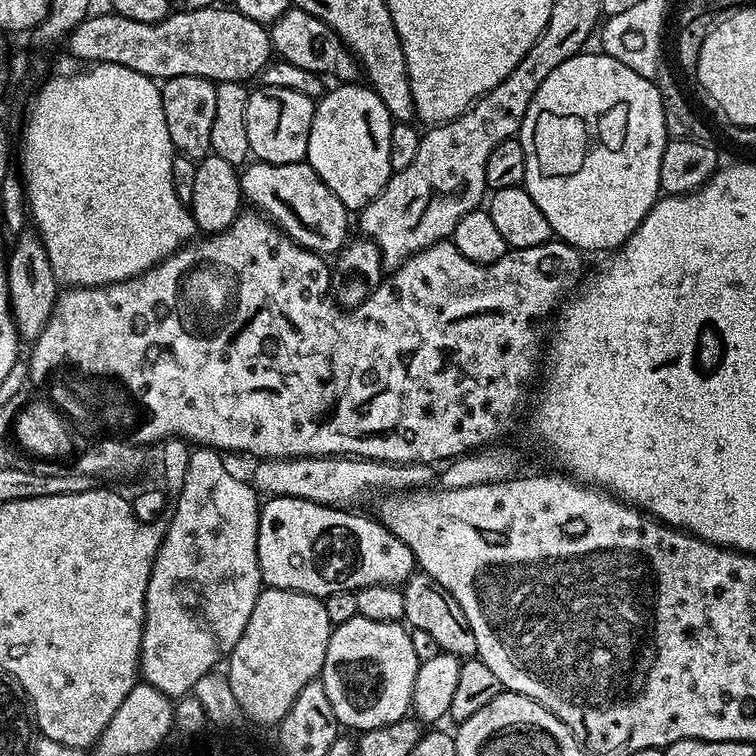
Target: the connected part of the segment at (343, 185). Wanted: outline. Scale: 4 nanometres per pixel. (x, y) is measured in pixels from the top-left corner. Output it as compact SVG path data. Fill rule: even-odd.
M340 82L335 86L315 101L306 163L334 190L344 208L359 210L378 198L393 174L390 130L394 121L374 89L360 82Z

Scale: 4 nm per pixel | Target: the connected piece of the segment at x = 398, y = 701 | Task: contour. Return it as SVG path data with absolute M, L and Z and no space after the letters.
M355 616L350 618L350 622L342 622L333 627L330 634L330 642L326 646L326 658L319 674L319 680L324 683L326 698L330 698L330 706L334 706L334 715L337 725L348 728L356 728L357 733L369 732L378 726L390 726L390 722L398 722L409 715L412 706L412 694L414 692L414 678L418 675L418 666L420 665L418 654L414 654L414 645L410 642L410 631L400 622L374 622L374 618L362 618Z

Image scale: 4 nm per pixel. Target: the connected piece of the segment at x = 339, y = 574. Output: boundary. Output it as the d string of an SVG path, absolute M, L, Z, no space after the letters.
M293 496L265 499L256 546L261 581L269 588L288 588L321 598L375 584L403 585L417 567L411 550L379 519L354 513Z

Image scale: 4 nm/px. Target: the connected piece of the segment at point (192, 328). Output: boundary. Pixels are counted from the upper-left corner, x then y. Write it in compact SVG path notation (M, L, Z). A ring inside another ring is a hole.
M244 210L226 230L204 234L185 243L161 264L155 264L144 275L135 276L133 280L104 284L101 288L65 287L57 295L56 305L46 326L31 345L32 357L27 357L26 360L28 375L33 381L43 382L52 364L66 364L91 376L111 376L131 392L141 392L144 404L148 404L148 412L152 412L148 428L140 432L140 436L144 436L144 446L156 446L170 436L178 436L196 446L223 450L225 453L249 452L255 458L351 456L365 460L384 460L388 464L432 466L435 465L435 460L447 462L465 452L475 452L503 437L500 435L511 426L512 419L527 402L532 379L535 376L537 379L542 349L546 344L544 319L552 311L553 315L561 301L577 287L581 279L580 271L584 268L583 259L585 257L580 249L553 238L538 246L509 248L502 254L502 258L492 264L479 264L470 262L470 258L466 258L466 254L462 254L456 244L439 240L414 254L405 264L391 269L360 305L345 310L330 298L330 268L327 263L324 265L325 257L321 253L295 244L267 216L255 210Z

